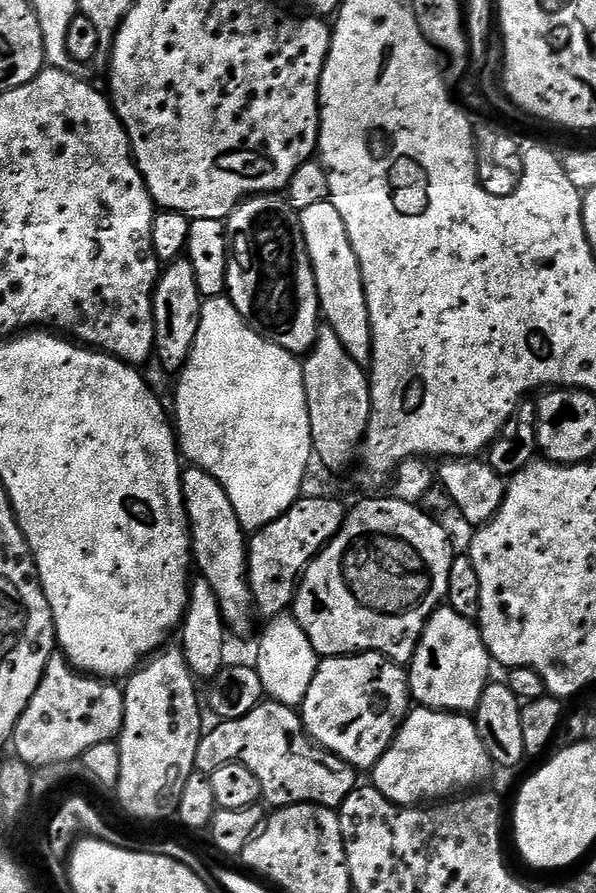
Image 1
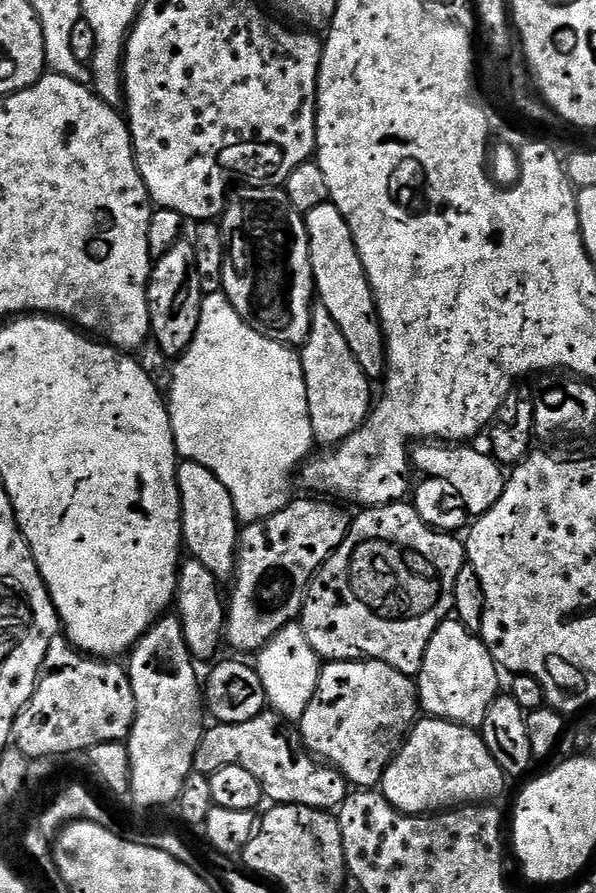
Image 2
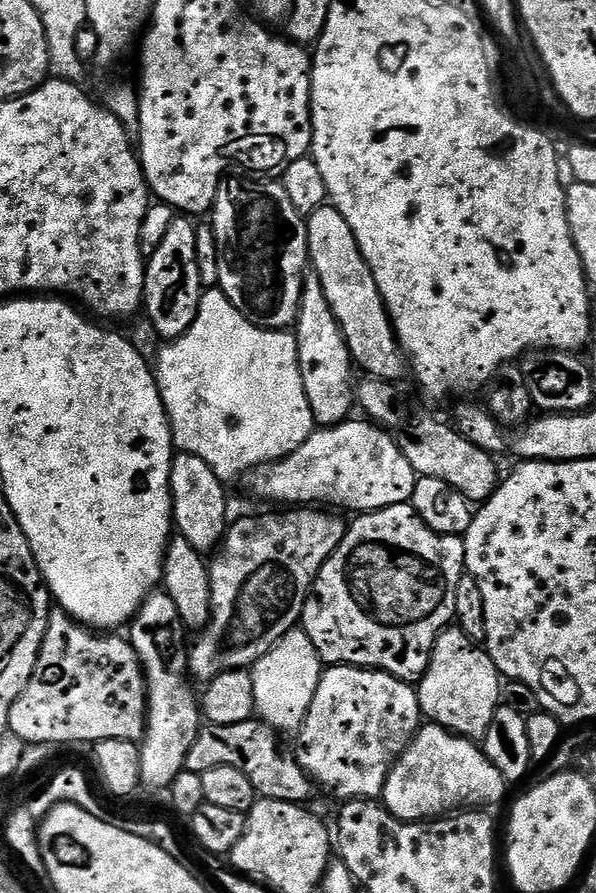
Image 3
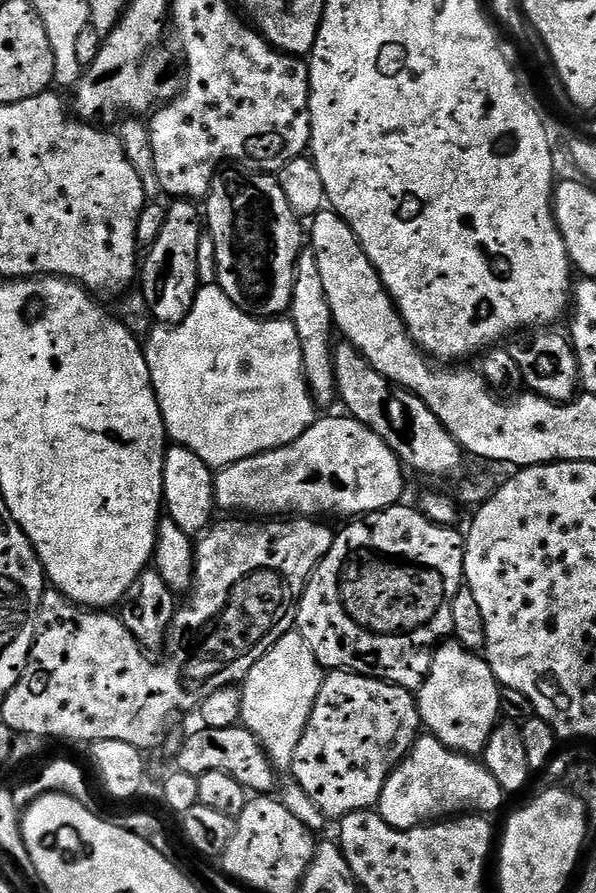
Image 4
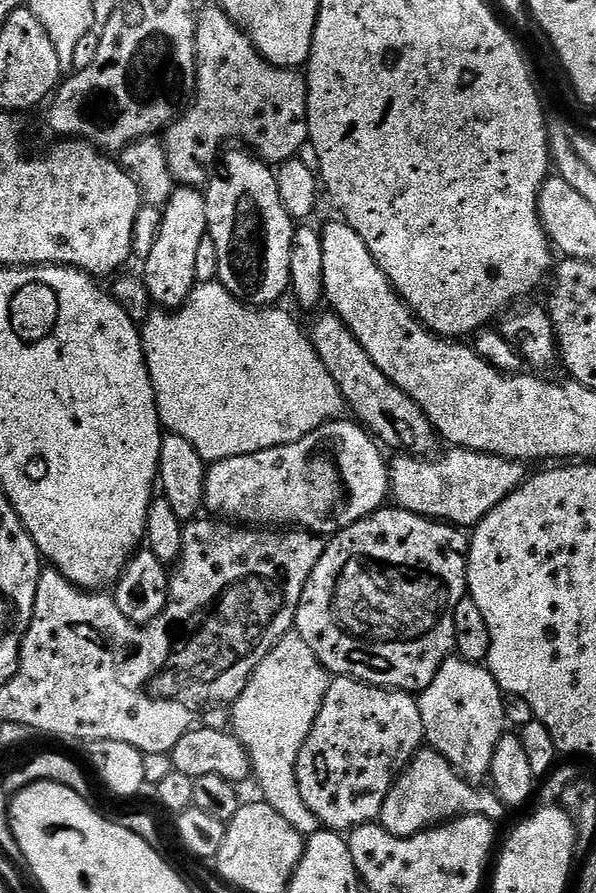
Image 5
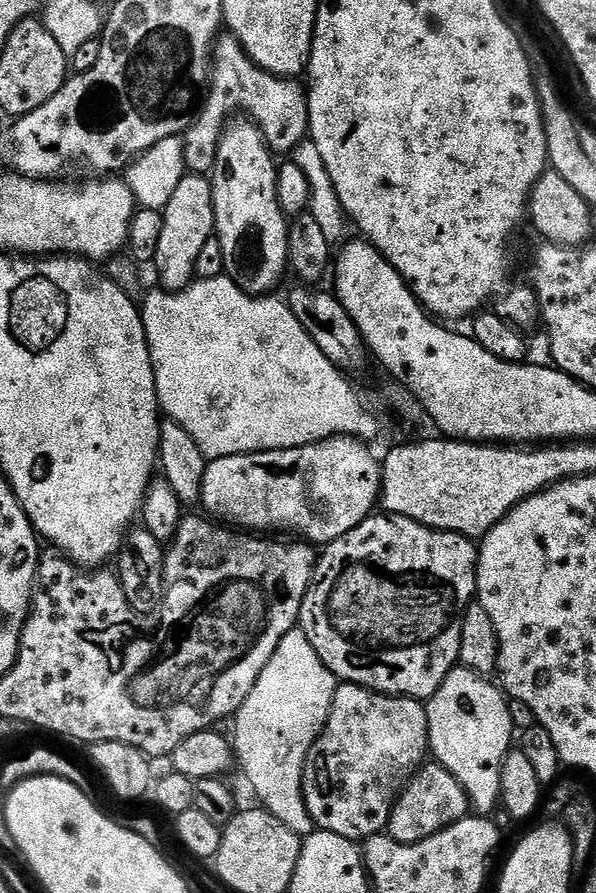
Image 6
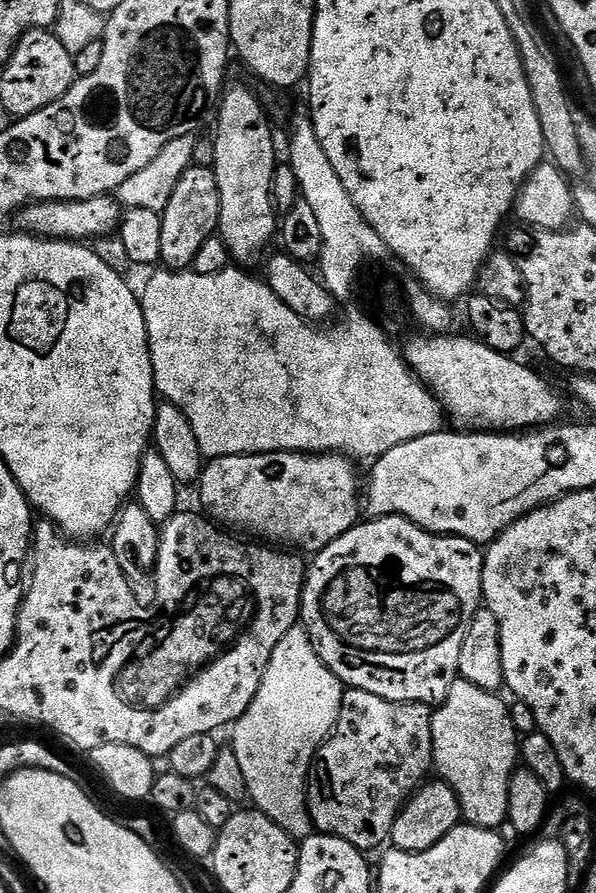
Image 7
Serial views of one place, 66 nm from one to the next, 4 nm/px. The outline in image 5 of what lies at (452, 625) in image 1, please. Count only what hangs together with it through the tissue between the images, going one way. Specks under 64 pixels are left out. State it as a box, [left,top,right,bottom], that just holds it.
[418,659,506,781]

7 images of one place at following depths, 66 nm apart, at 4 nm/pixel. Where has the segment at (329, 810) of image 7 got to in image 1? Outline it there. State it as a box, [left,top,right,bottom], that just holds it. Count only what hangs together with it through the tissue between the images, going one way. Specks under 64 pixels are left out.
[302,652,409,770]

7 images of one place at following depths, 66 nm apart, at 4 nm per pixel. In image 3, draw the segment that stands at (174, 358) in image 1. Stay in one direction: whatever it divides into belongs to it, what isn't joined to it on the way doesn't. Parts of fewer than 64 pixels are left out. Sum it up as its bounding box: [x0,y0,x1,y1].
[142,219,204,342]

